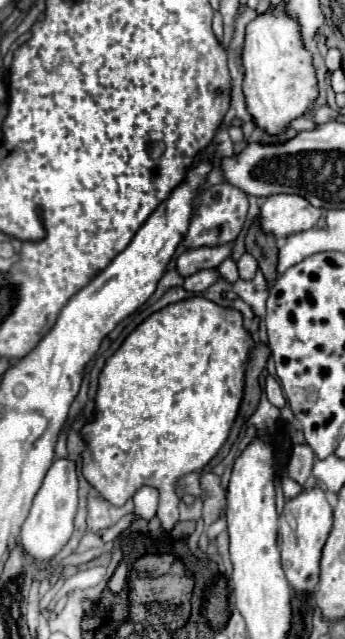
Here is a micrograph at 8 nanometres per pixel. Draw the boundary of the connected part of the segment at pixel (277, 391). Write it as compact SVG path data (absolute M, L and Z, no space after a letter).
M272 377L266 379L266 397L268 397L268 401L270 401L274 407L284 407L284 405L286 405L284 395L282 395L282 389L280 389L280 385L276 383L276 379L272 379Z

